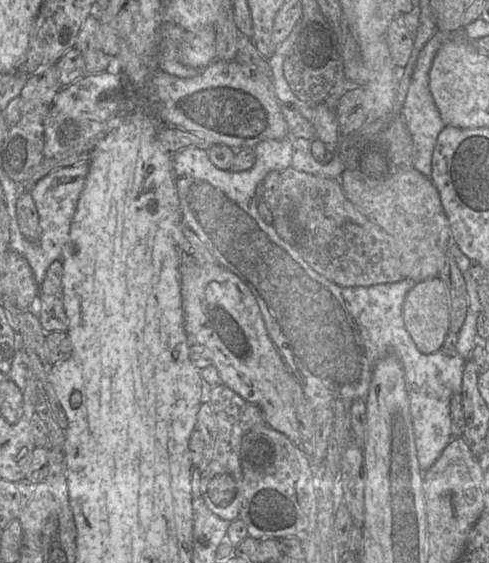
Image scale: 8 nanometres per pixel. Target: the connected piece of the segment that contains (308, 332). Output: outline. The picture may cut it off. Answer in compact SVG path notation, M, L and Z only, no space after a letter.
M293 137L265 140L255 148L255 164L243 172L223 171L213 165L208 151L189 147L172 154L175 186L180 202L182 221L198 236L222 267L238 276L252 291L260 308L266 330L289 370L301 385L310 406L331 407L335 400L365 401L375 365L382 359L396 357L404 370L406 389L418 465L427 471L451 441L450 401L462 391L462 378L467 359L459 354L439 350L423 354L406 330L403 304L407 293L417 282L404 278L398 282L372 286L341 287L313 270L300 252L284 241L272 225L263 221L257 208L256 190L271 171L283 172L291 167Z

